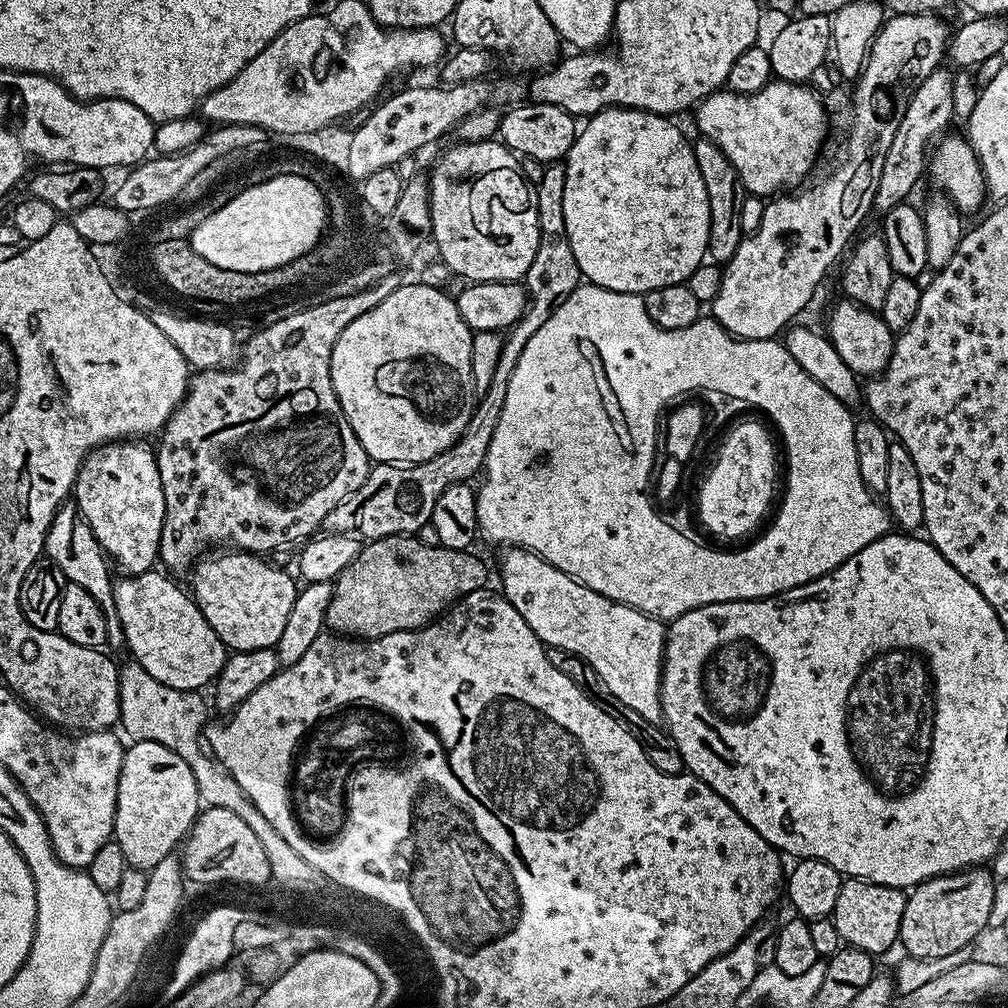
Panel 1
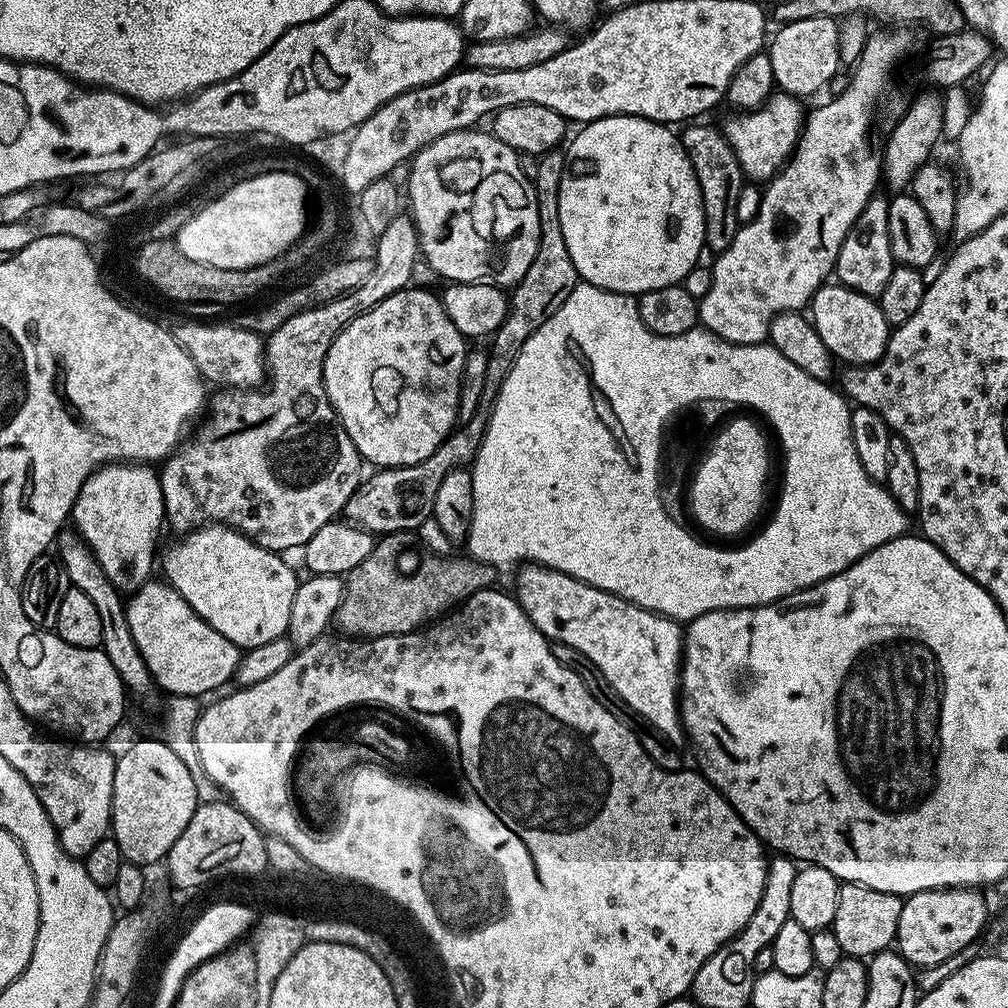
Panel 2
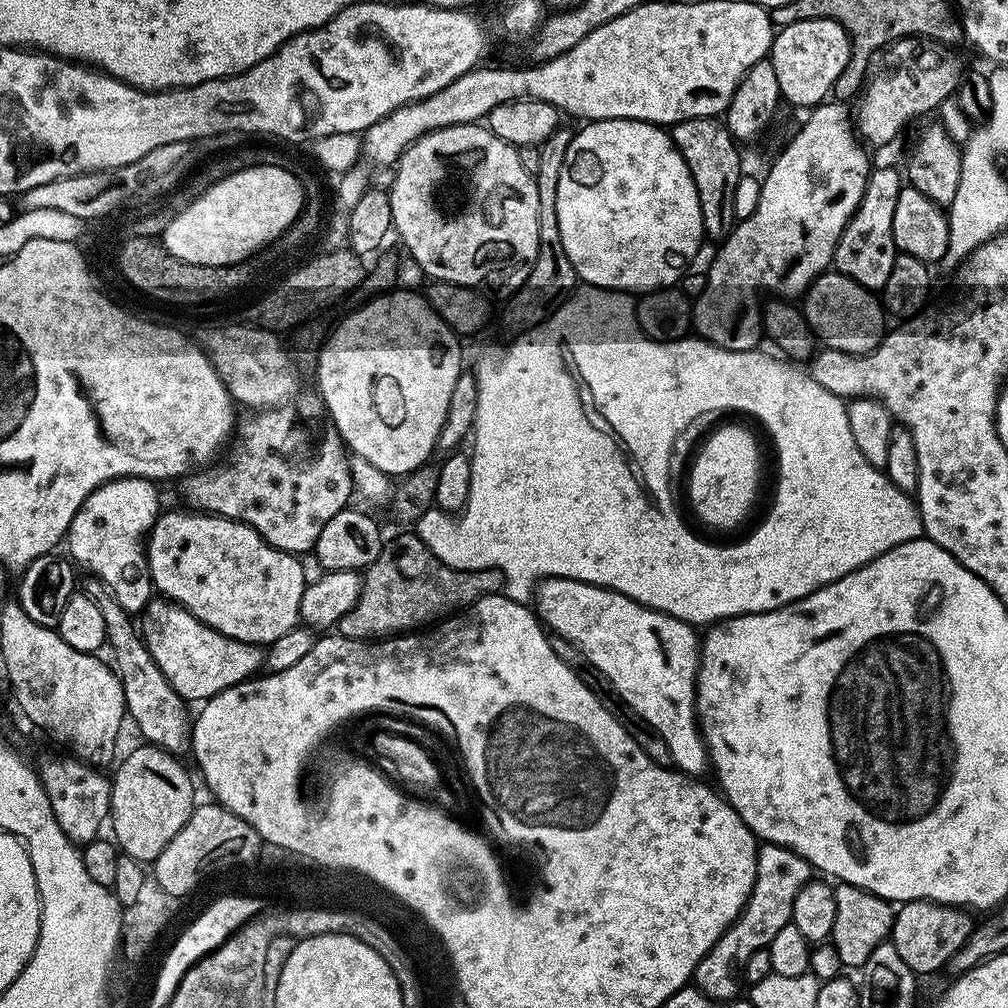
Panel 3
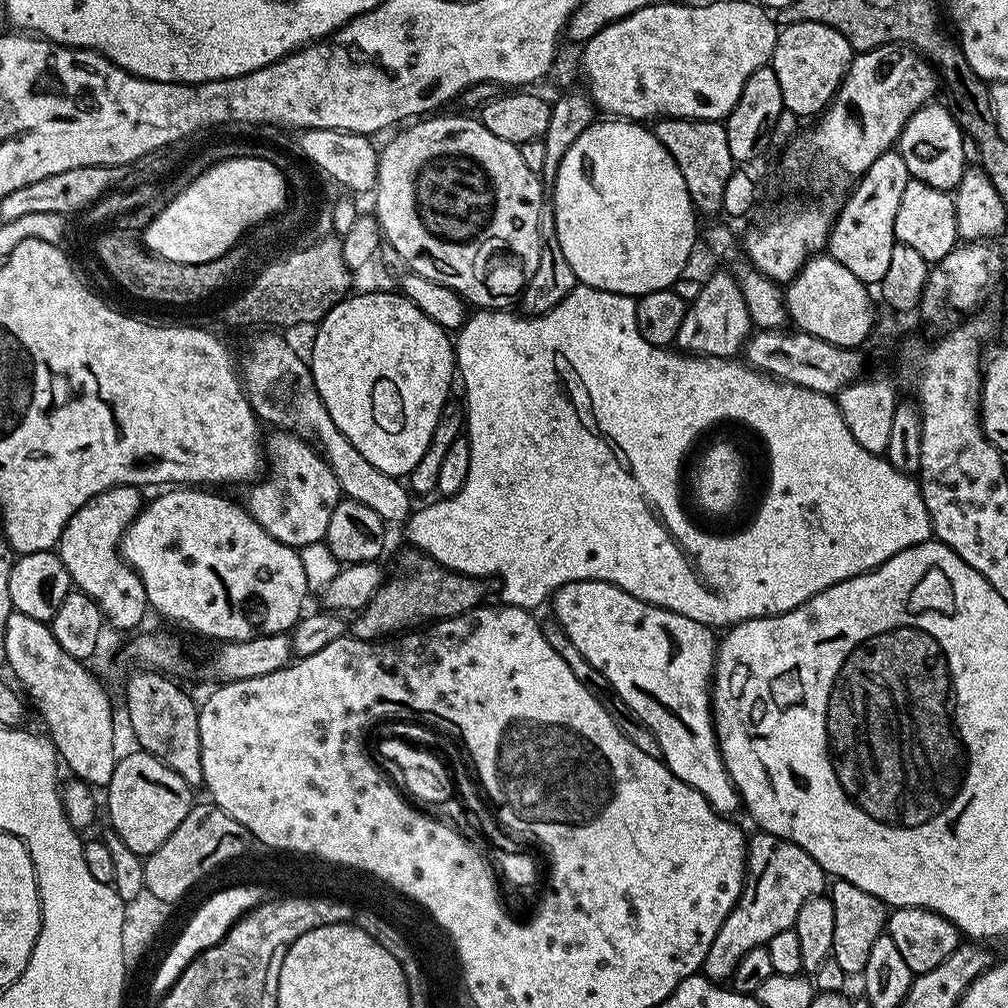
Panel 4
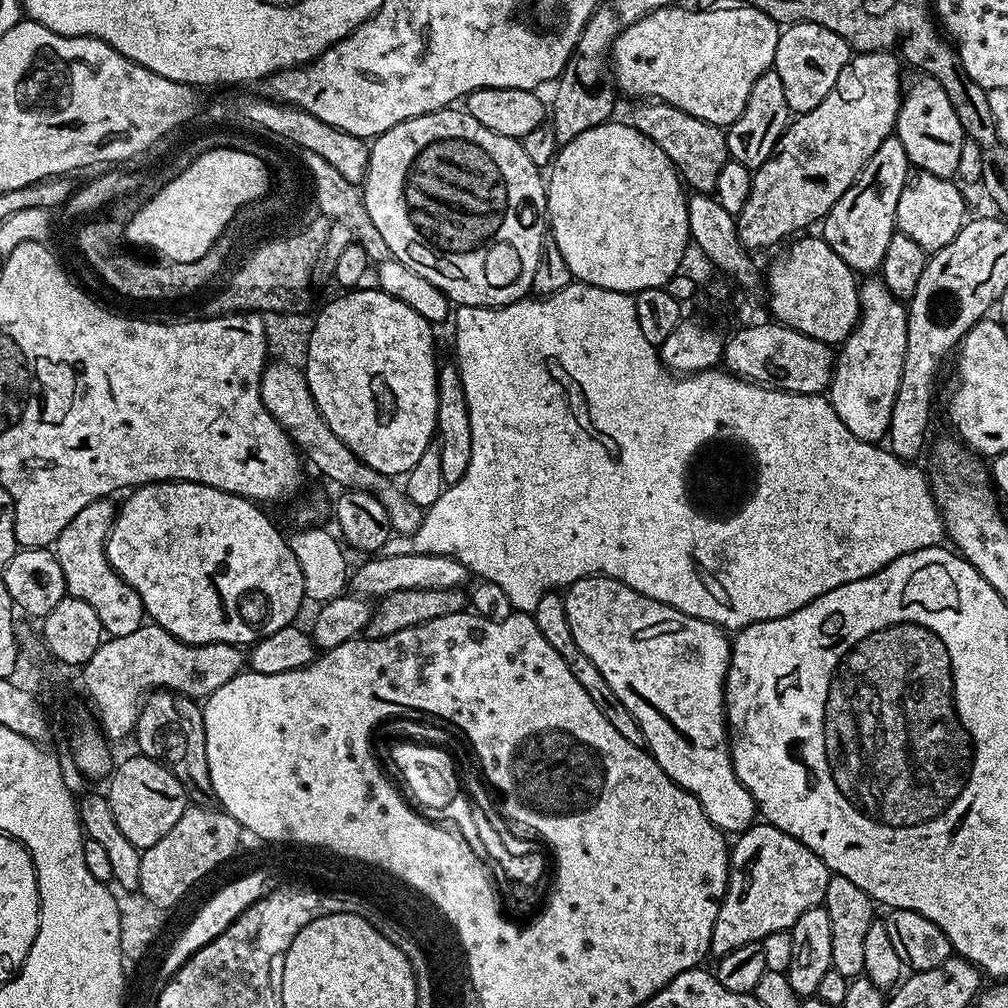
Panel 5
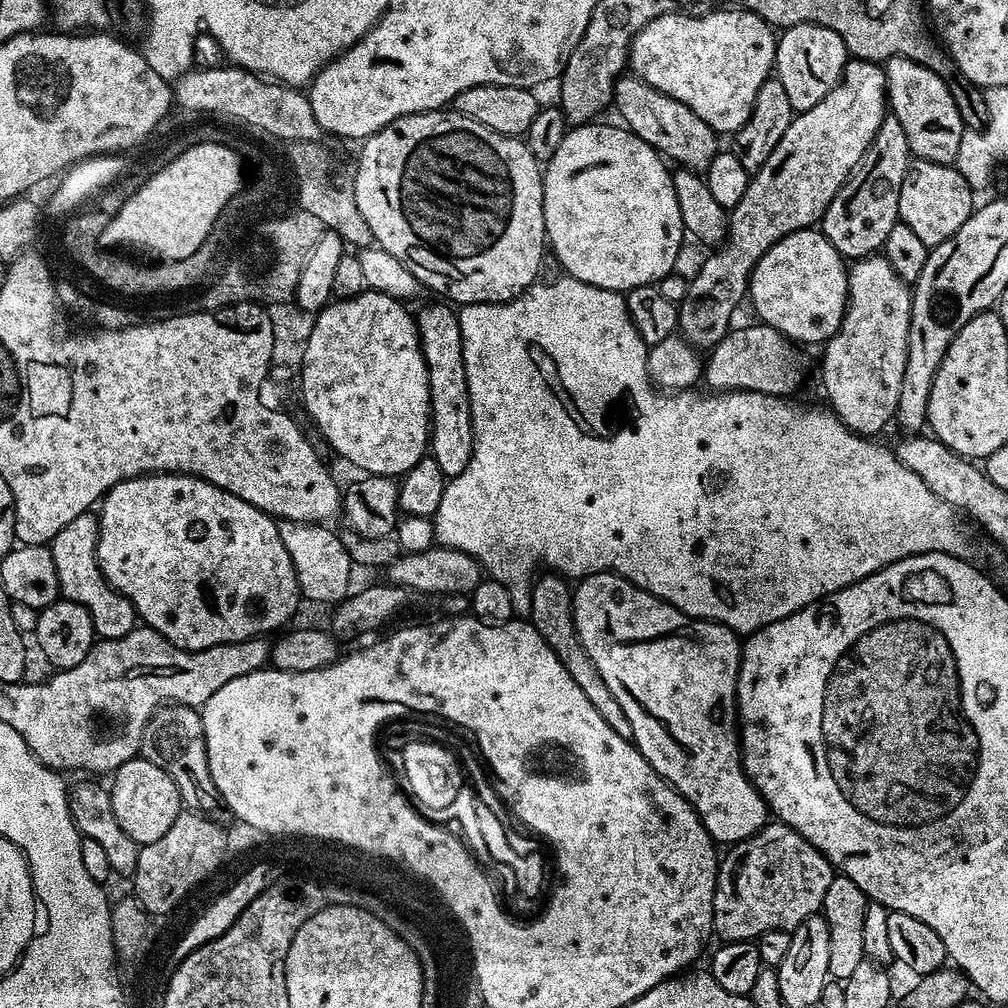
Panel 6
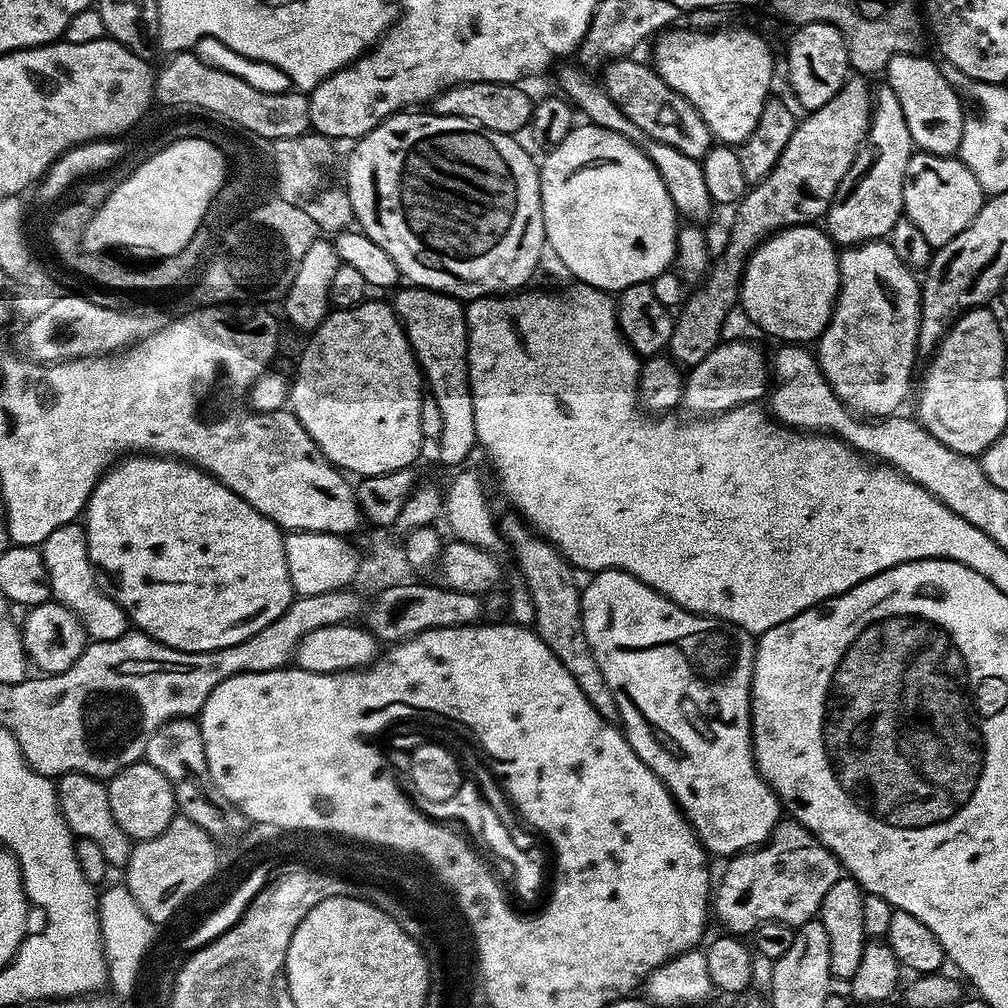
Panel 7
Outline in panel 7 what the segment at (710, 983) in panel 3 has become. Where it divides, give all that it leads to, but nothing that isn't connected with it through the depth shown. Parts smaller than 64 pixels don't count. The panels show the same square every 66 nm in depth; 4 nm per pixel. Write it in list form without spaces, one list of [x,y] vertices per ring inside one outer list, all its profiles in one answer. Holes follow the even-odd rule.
[[[791,818],[783,819],[777,824],[766,844],[733,856],[725,864],[728,865],[725,866],[724,873],[718,876],[714,888],[714,912],[724,919],[724,924],[728,927],[725,929],[732,934],[751,934],[758,926],[775,920],[793,926],[805,924],[819,913],[822,898],[826,898],[826,890],[830,890],[830,886],[842,878],[842,869],[836,856]]]

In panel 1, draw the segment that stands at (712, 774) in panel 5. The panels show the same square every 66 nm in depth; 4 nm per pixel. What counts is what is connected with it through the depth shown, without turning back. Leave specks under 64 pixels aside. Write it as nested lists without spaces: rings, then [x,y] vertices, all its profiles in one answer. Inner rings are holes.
[[[509,547],[500,564],[500,584],[502,595],[526,618],[526,626],[534,630],[537,638],[548,648],[560,648],[575,656],[581,656],[586,663],[594,666],[600,681],[620,701],[626,702],[633,710],[638,710],[642,718],[659,721],[660,714],[660,675],[664,669],[664,642],[666,639],[665,621],[647,616],[628,604],[616,601],[590,590],[579,584],[562,570],[558,570],[550,562],[546,562],[539,554],[526,548]]]

